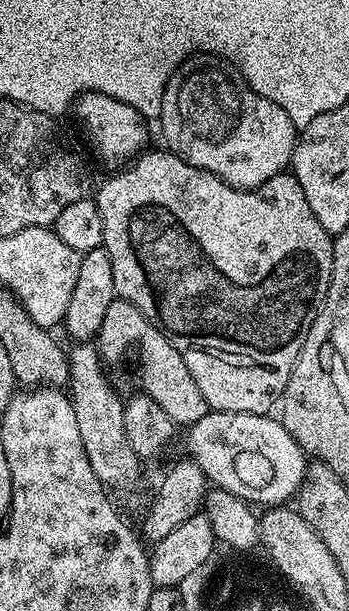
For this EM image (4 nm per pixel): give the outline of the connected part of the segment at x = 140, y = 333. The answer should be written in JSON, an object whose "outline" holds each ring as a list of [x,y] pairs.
{"outline":[[[115,299],[111,303],[108,311],[104,314],[103,325],[98,329],[96,344],[98,353],[102,357],[103,366],[111,374],[123,373],[124,376],[130,377],[131,383],[138,388],[135,390],[151,397],[174,420],[175,426],[192,426],[208,411],[204,395],[200,395],[200,387],[196,387],[196,379],[192,379],[192,371],[188,371],[180,351],[176,351],[176,347],[169,341],[165,333],[158,326],[152,324],[132,302]]]}

